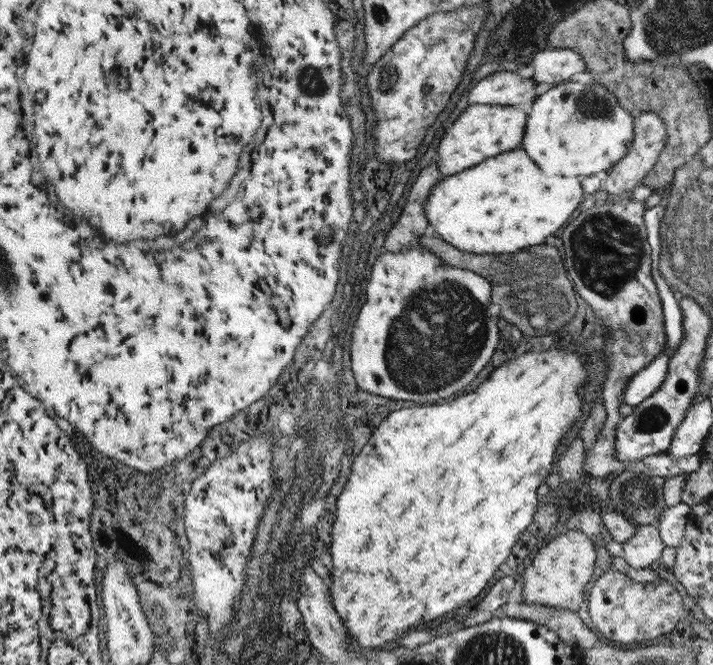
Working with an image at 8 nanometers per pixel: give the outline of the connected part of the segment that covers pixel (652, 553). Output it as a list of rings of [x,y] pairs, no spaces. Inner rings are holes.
[[[655,524],[637,526],[635,534],[629,542],[623,544],[623,560],[633,568],[655,568],[661,558],[663,540],[659,536],[659,528]]]

